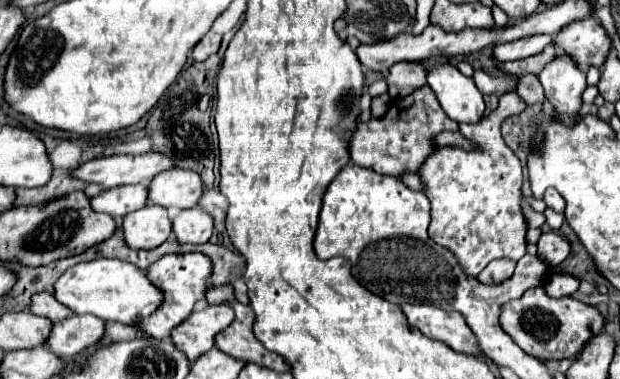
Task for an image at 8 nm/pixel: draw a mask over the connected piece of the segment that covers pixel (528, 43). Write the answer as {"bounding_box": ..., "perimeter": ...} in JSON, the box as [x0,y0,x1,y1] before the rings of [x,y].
{"bounding_box":[493,36,553,62],"perimeter":[[[527,36],[515,42],[507,42],[507,44],[499,44],[493,48],[493,58],[499,62],[507,62],[507,60],[521,60],[533,54],[543,52],[543,48],[547,44],[553,42],[553,36]]]}

